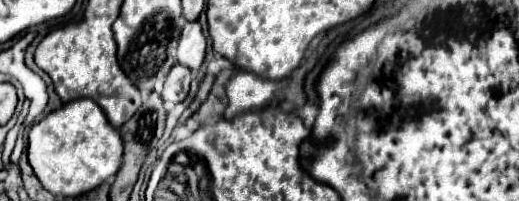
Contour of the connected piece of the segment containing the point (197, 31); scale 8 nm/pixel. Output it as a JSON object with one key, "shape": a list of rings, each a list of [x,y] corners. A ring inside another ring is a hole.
{"shape":[[[199,20],[187,22],[177,48],[177,62],[189,66],[191,70],[197,70],[205,58],[205,48],[207,48],[207,40],[203,36]]]}

